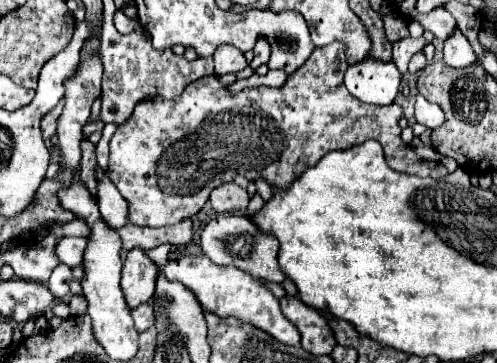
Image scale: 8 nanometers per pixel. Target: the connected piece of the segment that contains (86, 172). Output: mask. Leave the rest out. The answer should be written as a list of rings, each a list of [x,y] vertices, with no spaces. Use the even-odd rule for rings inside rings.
[[[90,140],[82,142],[82,160],[80,160],[80,180],[88,188],[88,192],[96,198],[98,180],[96,180],[96,146]]]

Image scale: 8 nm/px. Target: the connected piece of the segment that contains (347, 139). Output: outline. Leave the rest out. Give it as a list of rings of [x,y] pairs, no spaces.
[[[328,44],[328,46],[322,46],[322,48],[316,48],[312,52],[312,56],[306,60],[306,64],[296,70],[292,76],[288,76],[288,82],[284,84],[284,88],[268,88],[268,86],[260,86],[260,88],[246,88],[238,94],[232,94],[228,90],[228,86],[224,86],[216,76],[206,76],[206,78],[200,78],[196,82],[192,82],[178,98],[172,98],[172,100],[148,100],[148,104],[138,104],[136,106],[136,112],[132,116],[132,120],[128,120],[128,124],[122,124],[116,128],[112,140],[110,140],[110,170],[108,170],[108,178],[114,182],[114,186],[120,190],[120,194],[130,202],[130,214],[128,214],[128,220],[132,224],[138,224],[138,226],[150,226],[150,228],[162,228],[162,226],[174,226],[186,218],[194,218],[202,208],[204,204],[208,202],[210,198],[210,192],[214,188],[218,188],[220,184],[226,184],[226,182],[232,182],[234,176],[246,176],[248,180],[266,180],[274,190],[286,190],[290,188],[290,184],[300,178],[300,174],[304,172],[304,168],[310,168],[314,166],[324,154],[332,152],[332,150],[346,150],[346,148],[352,148],[356,144],[362,144],[364,140],[372,138],[372,140],[378,140],[384,148],[384,154],[386,154],[386,162],[388,166],[392,166],[394,170],[400,170],[404,174],[418,174],[418,176],[430,176],[430,178],[444,178],[448,174],[448,170],[440,164],[440,162],[424,162],[416,156],[416,152],[402,142],[400,138],[400,126],[398,126],[398,120],[402,118],[402,108],[398,104],[388,104],[388,106],[372,106],[372,104],[364,104],[360,100],[356,100],[346,88],[344,88],[344,72],[348,68],[348,62],[346,62],[346,56],[344,56],[344,44]]]

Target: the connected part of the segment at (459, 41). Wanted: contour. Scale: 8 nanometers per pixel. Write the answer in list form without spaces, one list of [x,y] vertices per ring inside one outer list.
[[[456,30],[456,36],[452,36],[452,40],[444,42],[444,64],[448,64],[450,68],[468,68],[472,64],[476,64],[476,54],[470,46],[470,42],[466,40],[466,36]]]

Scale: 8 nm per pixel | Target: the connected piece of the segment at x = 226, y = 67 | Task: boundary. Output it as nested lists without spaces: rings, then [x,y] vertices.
[[[224,44],[224,48],[218,48],[212,58],[214,58],[214,74],[216,76],[240,72],[248,66],[244,54],[240,54],[240,50],[232,48],[230,44]]]

